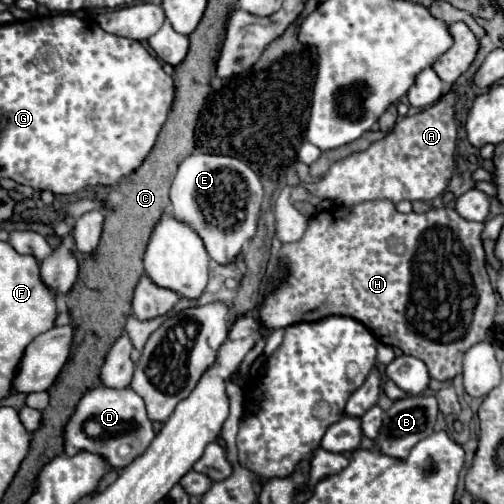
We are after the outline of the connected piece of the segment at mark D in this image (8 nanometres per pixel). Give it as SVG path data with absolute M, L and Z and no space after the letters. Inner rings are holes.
M98 385L82 395L72 417L64 427L64 453L76 455L80 449L104 455L114 469L124 469L150 445L152 423L146 417L146 405L132 389L110 389Z

